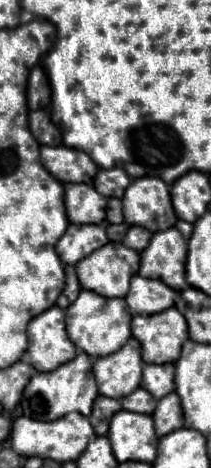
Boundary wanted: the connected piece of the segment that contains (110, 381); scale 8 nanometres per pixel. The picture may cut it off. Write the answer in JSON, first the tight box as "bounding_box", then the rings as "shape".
{"bounding_box":[93,339,143,399],"shape":[[[131,339],[119,351],[107,357],[99,357],[93,363],[93,371],[101,395],[113,399],[121,399],[129,395],[141,385],[143,361],[141,361],[139,343]]]}

